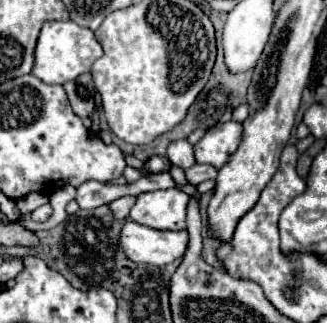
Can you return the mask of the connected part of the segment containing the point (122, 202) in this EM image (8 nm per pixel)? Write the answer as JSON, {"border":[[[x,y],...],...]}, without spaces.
{"border":[[[121,197],[121,199],[113,201],[109,209],[111,209],[111,213],[115,215],[115,219],[127,219],[133,203],[135,203],[135,197]]]}

